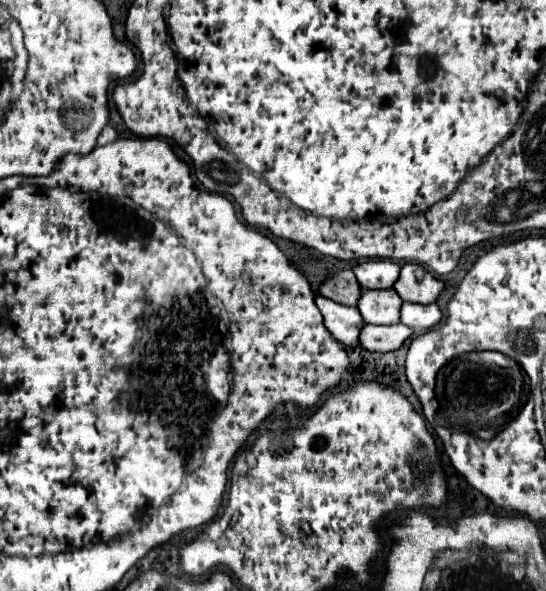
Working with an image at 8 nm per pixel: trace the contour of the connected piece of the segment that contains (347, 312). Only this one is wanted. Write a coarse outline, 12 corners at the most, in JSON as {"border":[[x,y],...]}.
{"border":[[323,296],[315,302],[325,328],[343,346],[359,346],[365,326],[357,308]]}

